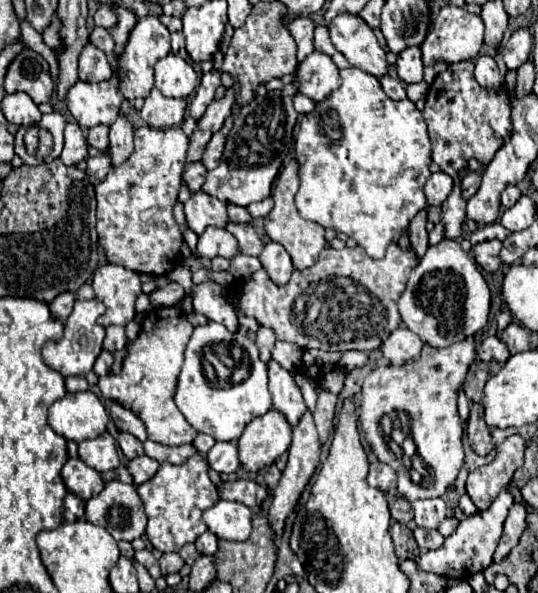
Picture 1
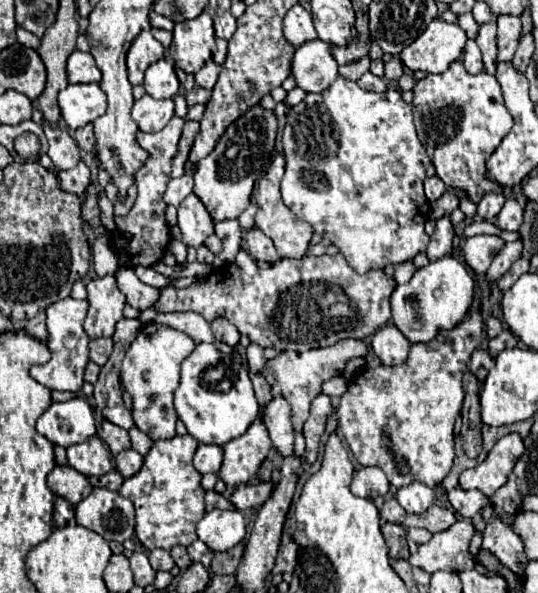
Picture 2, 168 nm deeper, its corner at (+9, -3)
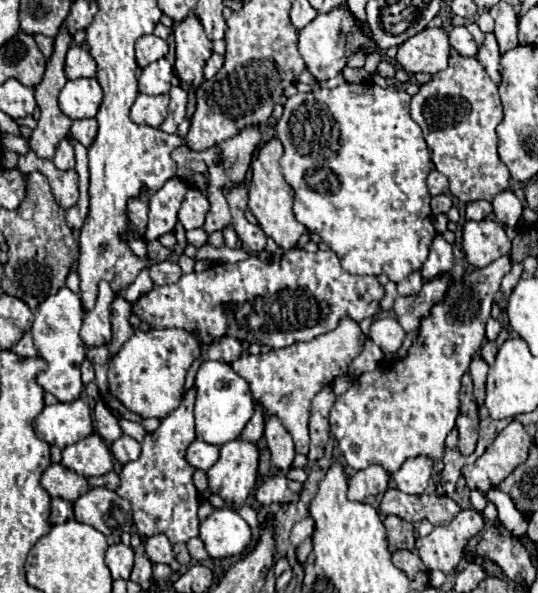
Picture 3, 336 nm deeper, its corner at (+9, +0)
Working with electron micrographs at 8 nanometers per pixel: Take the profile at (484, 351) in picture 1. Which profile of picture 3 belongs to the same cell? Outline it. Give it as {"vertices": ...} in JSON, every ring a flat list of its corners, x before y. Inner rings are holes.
{"vertices":[[476,356,470,364,470,376,474,380,474,400,478,406,484,404,484,396,486,396,486,376,488,376,488,364]]}

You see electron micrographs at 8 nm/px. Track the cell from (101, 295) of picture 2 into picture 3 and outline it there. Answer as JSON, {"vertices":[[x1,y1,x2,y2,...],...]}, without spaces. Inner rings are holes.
{"vertices":[[100,282,96,306,84,316,80,338,84,346,102,346,110,344,112,328,110,328,110,304,114,300,114,292,108,282]]}

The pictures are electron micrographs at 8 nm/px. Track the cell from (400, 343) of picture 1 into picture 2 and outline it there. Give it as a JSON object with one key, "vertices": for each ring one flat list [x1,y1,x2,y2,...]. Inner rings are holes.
{"vertices":[[392,323,378,329,372,337,372,349,384,365,400,365,406,361,410,345,412,343,406,341,406,337]]}

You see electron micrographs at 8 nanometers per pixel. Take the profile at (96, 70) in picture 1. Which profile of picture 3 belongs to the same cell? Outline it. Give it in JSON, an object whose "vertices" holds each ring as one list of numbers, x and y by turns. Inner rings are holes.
{"vertices":[[70,46,66,54,66,78,92,78,96,76,96,62,94,58,80,46]]}

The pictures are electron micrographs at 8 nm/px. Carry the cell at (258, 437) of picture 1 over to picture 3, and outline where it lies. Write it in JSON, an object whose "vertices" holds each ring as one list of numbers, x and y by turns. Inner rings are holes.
{"vertices":[[236,438,220,446,220,458,206,474,210,492,218,494,228,506,244,506,254,492,258,476,256,444]]}

